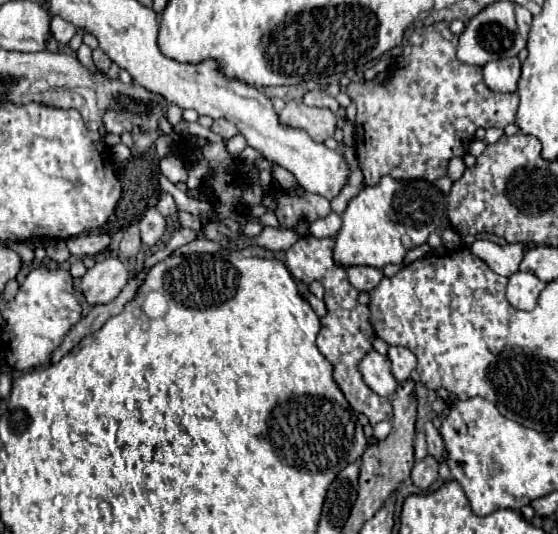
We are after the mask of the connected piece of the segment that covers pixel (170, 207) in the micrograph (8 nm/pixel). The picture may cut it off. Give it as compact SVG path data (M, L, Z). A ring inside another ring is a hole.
M162 193L162 195L158 197L156 209L158 209L166 219L172 219L172 217L178 213L176 203L174 203L174 199L172 199L172 195L170 195L170 193Z

